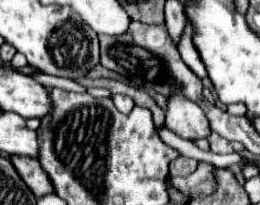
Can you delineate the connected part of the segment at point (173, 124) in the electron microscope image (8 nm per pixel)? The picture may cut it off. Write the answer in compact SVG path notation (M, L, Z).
M172 95L168 99L168 111L166 111L166 127L174 131L182 139L208 139L210 137L210 123L200 109L198 103L188 101L182 95Z

